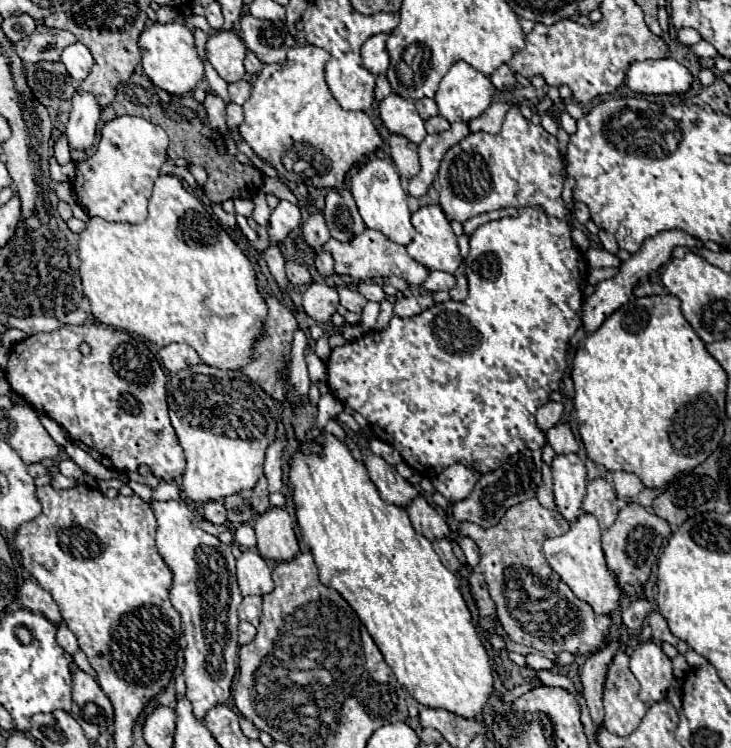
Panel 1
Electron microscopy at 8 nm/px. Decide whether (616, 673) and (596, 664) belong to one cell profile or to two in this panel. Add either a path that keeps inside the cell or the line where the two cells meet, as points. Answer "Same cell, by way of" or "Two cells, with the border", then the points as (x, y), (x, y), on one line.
Two cells, with the border (604, 727), (602, 699), (605, 676), (613, 656), (621, 648)

